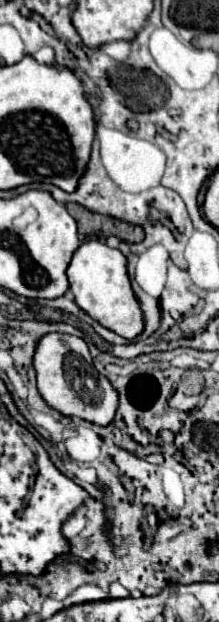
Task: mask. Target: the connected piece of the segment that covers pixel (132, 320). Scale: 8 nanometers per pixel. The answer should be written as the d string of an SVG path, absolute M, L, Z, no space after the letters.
M99 240L83 242L75 250L67 266L67 278L69 288L75 296L75 304L101 326L113 330L115 334L127 340L133 340L143 332L143 314L137 298L133 296L131 282L127 276L127 258L119 250L109 248L105 242Z

